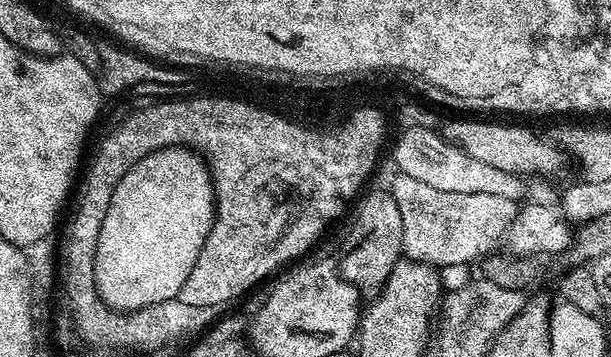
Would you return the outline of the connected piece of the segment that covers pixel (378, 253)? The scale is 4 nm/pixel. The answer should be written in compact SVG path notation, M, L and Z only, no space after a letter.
M391 191L367 192L359 197L355 205L356 217L344 240L348 253L339 257L338 267L344 280L355 286L361 297L375 298L390 276L390 270L394 270L394 266L402 258L402 214L398 211L398 202L394 202Z

